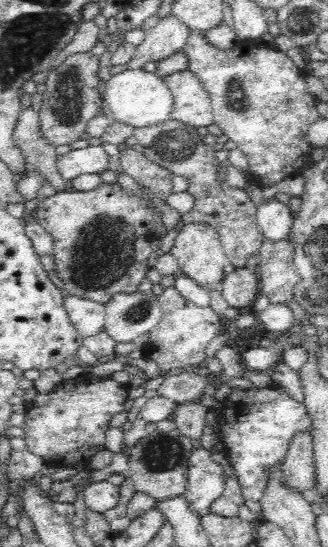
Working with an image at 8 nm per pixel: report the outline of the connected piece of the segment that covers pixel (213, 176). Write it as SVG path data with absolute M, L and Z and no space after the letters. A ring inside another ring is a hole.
M172 118L167 123L154 125L151 127L142 127L133 129L133 136L130 143L140 144L145 156L152 162L160 165L162 168L171 169L176 174L183 176L187 179L188 189L187 192L192 195L195 200L194 207L186 216L182 216L178 222L177 228L180 230L186 224L208 224L216 230L219 235L219 240L223 246L223 250L227 255L229 263L235 266L235 269L246 266L250 257L258 255L261 250L262 244L265 242L265 237L257 226L257 207L254 202L247 196L244 189L233 189L227 181L222 177L219 180L218 171L222 162L218 161L215 157L214 146L207 145L193 126L181 123Z

